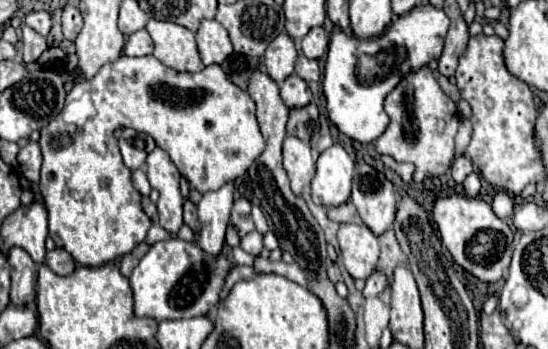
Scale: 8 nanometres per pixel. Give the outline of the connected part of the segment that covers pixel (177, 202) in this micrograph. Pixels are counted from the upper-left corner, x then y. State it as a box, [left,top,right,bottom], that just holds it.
[145,148,185,234]

